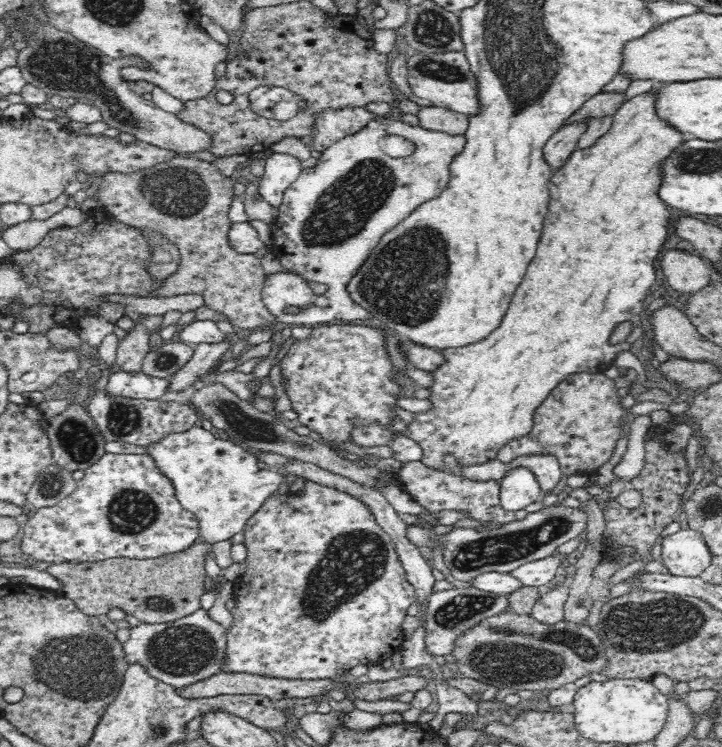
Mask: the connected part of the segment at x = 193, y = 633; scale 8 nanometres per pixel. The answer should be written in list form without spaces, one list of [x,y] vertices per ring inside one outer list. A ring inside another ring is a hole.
[[[200,607],[196,612],[172,622],[140,623],[132,627],[123,648],[129,665],[143,664],[150,676],[179,689],[220,673],[227,657],[226,642],[227,630]]]

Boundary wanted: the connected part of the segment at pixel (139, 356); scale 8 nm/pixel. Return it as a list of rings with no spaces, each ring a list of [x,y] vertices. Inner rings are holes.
[[[142,314],[142,320],[126,330],[116,350],[116,367],[121,372],[137,372],[142,369],[142,360],[151,350],[148,337],[160,330],[162,316]]]

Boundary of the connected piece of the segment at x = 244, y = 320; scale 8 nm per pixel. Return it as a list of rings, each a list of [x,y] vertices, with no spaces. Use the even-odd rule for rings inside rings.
[[[176,156],[154,168],[140,170],[134,174],[110,172],[97,181],[95,200],[120,222],[131,227],[149,228],[160,232],[179,248],[181,262],[178,270],[170,275],[160,288],[150,297],[174,296],[175,294],[200,294],[210,310],[217,310],[227,317],[228,322],[243,334],[263,328],[278,330],[281,327],[278,317],[274,317],[262,300],[262,290],[267,275],[260,259],[253,254],[242,254],[228,241],[228,230],[232,222],[228,217],[234,202],[234,183],[240,178],[228,178],[212,163],[194,157]]]

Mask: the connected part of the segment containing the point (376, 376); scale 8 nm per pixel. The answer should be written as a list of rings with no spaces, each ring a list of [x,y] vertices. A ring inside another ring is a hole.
[[[348,323],[314,326],[310,338],[296,340],[280,366],[282,375],[288,378],[288,383],[284,384],[285,392],[292,401],[292,410],[298,413],[297,420],[334,445],[350,441],[350,432],[358,425],[380,423],[386,427],[392,426],[393,417],[397,415],[391,407],[398,406],[398,398],[404,397],[400,396],[400,384],[393,376],[385,341],[382,331],[378,329]]]

